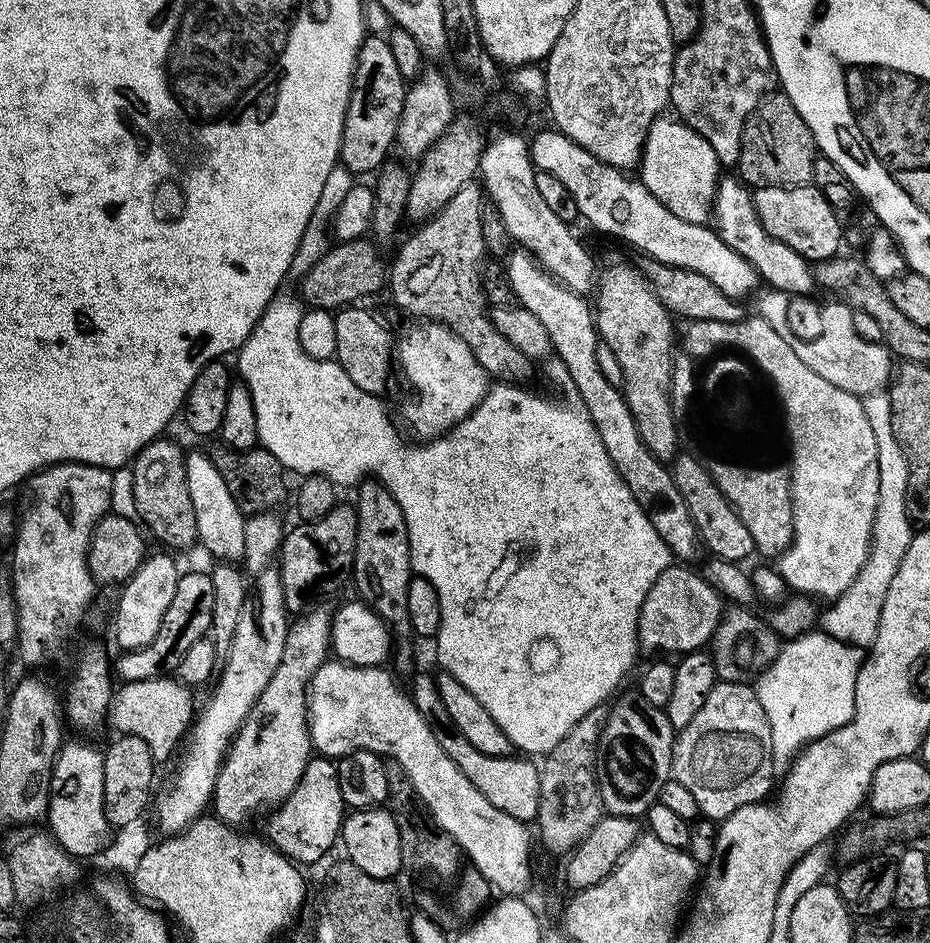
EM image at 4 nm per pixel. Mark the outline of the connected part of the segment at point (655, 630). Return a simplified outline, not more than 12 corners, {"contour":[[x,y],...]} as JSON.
{"contour":[[670,566],[638,618],[652,654],[701,651],[725,601],[699,571]]}

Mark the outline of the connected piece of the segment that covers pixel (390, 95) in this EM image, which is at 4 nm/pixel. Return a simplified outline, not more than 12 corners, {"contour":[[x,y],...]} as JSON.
{"contour":[[387,39],[356,55],[339,163],[372,174],[389,159],[404,75]]}

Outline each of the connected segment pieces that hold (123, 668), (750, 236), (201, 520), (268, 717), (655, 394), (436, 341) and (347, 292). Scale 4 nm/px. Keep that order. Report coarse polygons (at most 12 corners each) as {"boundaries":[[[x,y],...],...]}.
{"boundaries":[[[185,571],[145,648],[115,661],[121,681],[176,670],[209,635],[214,582]],[[721,179],[714,227],[769,289],[817,287],[809,261],[770,235],[739,179]],[[211,455],[184,461],[199,543],[244,558],[244,522]],[[334,617],[291,621],[282,662],[231,742],[214,806],[279,808],[314,745],[308,694]],[[601,267],[596,331],[640,441],[677,455],[674,320],[647,279]],[[445,324],[395,341],[413,396],[404,420],[443,436],[484,400],[490,377]],[[368,238],[329,247],[299,281],[308,308],[339,310],[386,284]]]}

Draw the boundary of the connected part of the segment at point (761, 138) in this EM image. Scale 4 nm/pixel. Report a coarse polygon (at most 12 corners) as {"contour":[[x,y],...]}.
{"contour":[[783,94],[742,130],[738,176],[753,189],[811,185],[814,134]]}

